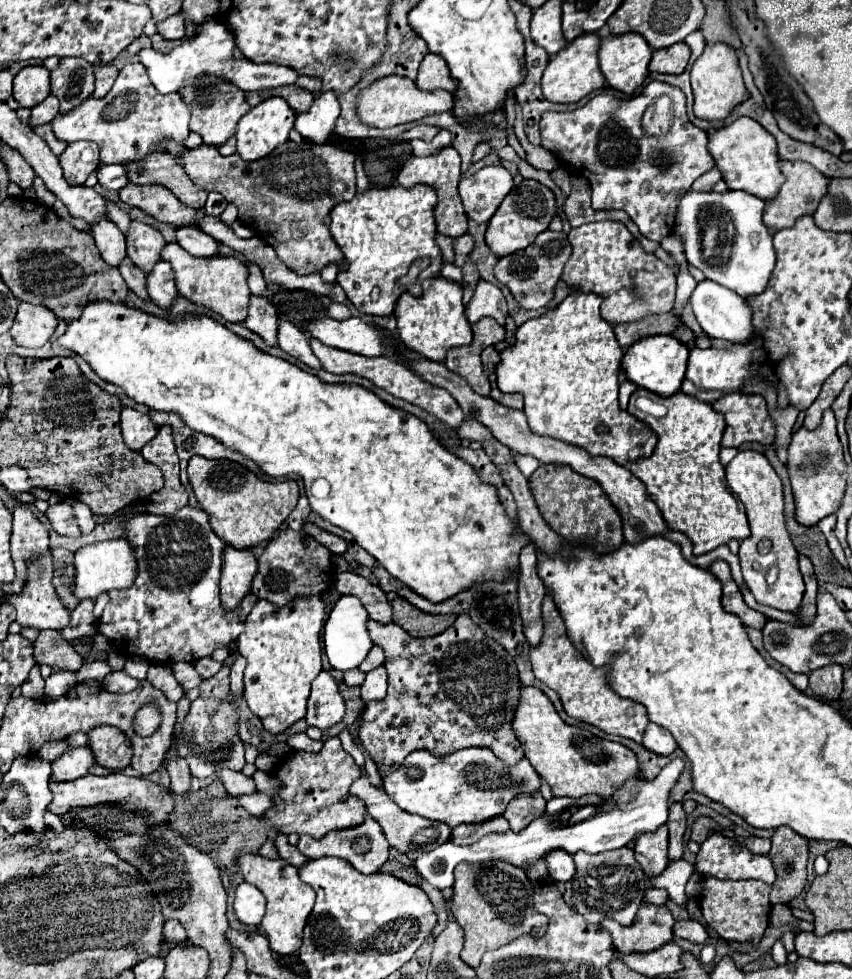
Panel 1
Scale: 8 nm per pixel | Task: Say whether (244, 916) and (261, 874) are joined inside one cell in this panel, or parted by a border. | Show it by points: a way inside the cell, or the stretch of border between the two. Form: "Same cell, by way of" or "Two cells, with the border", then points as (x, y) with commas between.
Two cells, with the border (240, 880), (256, 886), (266, 898), (266, 912), (261, 920), (259, 929)

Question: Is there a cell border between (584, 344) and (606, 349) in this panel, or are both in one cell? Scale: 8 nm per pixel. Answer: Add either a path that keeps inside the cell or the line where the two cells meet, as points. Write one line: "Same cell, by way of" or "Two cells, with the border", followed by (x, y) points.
Same cell, by way of (595, 346)

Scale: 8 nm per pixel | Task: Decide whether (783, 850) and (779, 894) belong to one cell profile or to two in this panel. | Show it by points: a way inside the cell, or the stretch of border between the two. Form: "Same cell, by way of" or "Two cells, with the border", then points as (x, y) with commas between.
Same cell, by way of (784, 874)

